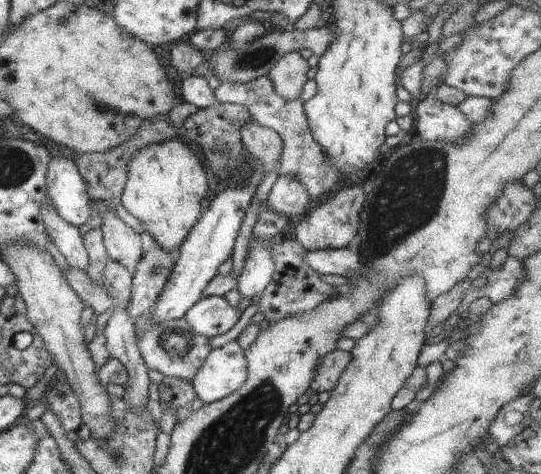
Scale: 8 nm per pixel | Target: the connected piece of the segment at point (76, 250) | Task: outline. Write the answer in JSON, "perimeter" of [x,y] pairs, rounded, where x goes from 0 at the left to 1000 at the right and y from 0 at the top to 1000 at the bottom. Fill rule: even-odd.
{"perimeter":[[[83,424],[78,430],[76,460],[83,466],[83,494],[87,494],[89,506],[96,506],[96,515],[122,544],[135,568],[159,576],[165,540],[148,485],[142,479],[131,479],[128,468],[113,462],[105,454],[100,432],[89,435]]]}

